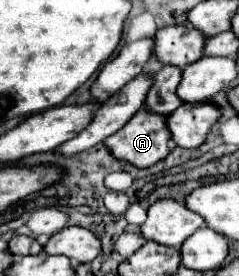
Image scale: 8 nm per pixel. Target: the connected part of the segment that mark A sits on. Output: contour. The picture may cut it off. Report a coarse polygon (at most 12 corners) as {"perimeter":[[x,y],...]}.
{"perimeter":[[142,108],[106,142],[138,168],[170,152],[166,116]]}

